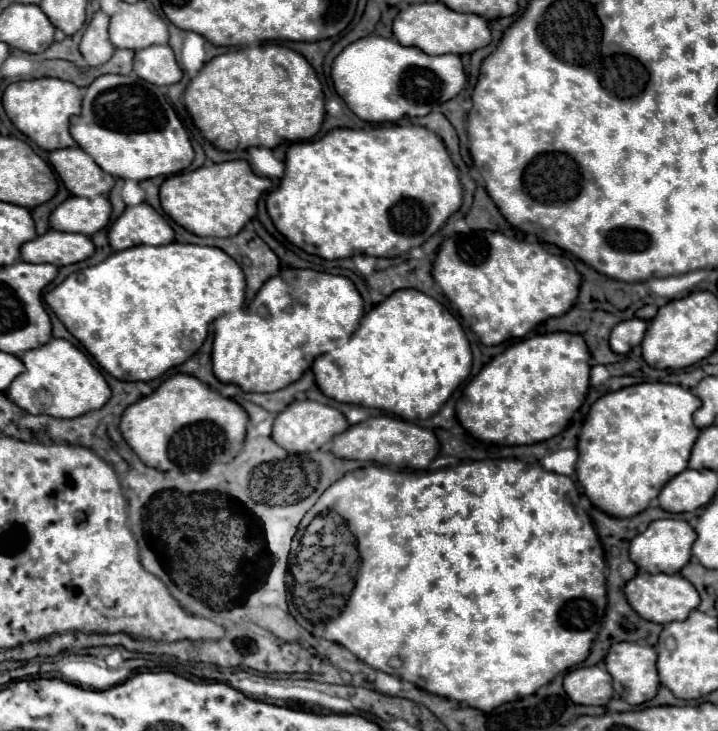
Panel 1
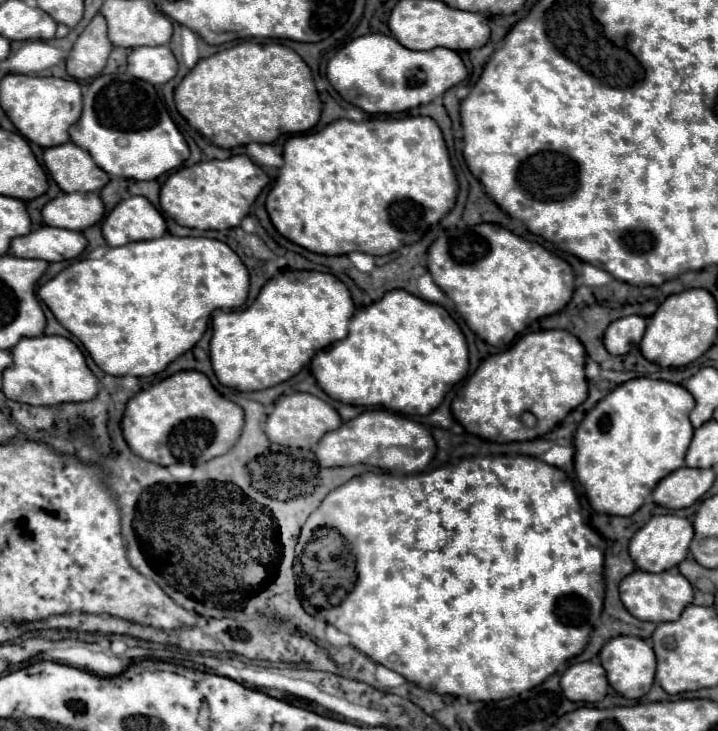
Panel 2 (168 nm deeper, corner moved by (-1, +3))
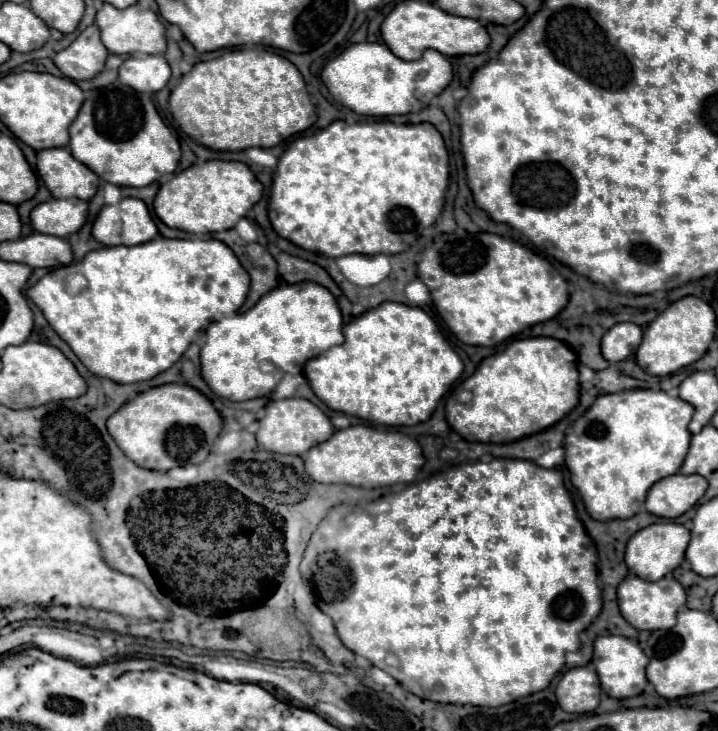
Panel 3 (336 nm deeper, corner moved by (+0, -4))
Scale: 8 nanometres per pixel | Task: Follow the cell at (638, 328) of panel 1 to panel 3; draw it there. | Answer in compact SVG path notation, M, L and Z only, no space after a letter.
M632 322L614 324L602 338L602 356L608 362L620 362L636 352L642 342L642 328Z

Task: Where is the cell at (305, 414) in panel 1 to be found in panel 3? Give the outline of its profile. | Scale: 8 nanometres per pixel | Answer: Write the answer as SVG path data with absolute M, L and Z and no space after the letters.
M286 398L286 400L270 400L266 404L266 416L260 420L256 440L264 450L278 454L304 454L314 444L326 442L334 434L334 426L330 418L310 400L304 398Z

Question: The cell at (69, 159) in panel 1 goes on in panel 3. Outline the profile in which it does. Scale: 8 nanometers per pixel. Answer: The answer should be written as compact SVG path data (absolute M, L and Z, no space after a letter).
M68 148L40 150L36 170L54 198L90 200L100 184L100 178L82 162L74 160Z

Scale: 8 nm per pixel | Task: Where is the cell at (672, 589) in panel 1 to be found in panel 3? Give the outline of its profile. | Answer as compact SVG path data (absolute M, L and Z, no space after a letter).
M628 576L618 586L618 606L622 616L638 630L668 630L676 624L676 612L686 604L686 592L674 578L646 582L638 576Z

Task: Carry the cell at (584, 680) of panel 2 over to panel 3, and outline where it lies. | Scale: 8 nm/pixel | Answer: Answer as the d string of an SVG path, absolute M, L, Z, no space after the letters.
M592 666L570 668L556 686L556 698L562 710L574 714L594 712L600 704L602 688Z

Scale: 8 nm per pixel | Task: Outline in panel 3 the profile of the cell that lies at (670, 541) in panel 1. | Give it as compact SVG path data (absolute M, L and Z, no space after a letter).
M660 522L660 524L646 526L646 528L636 532L628 540L628 546L626 546L626 564L642 580L660 580L666 574L674 572L682 564L684 552L688 548L688 542L690 542L690 532L682 524Z

